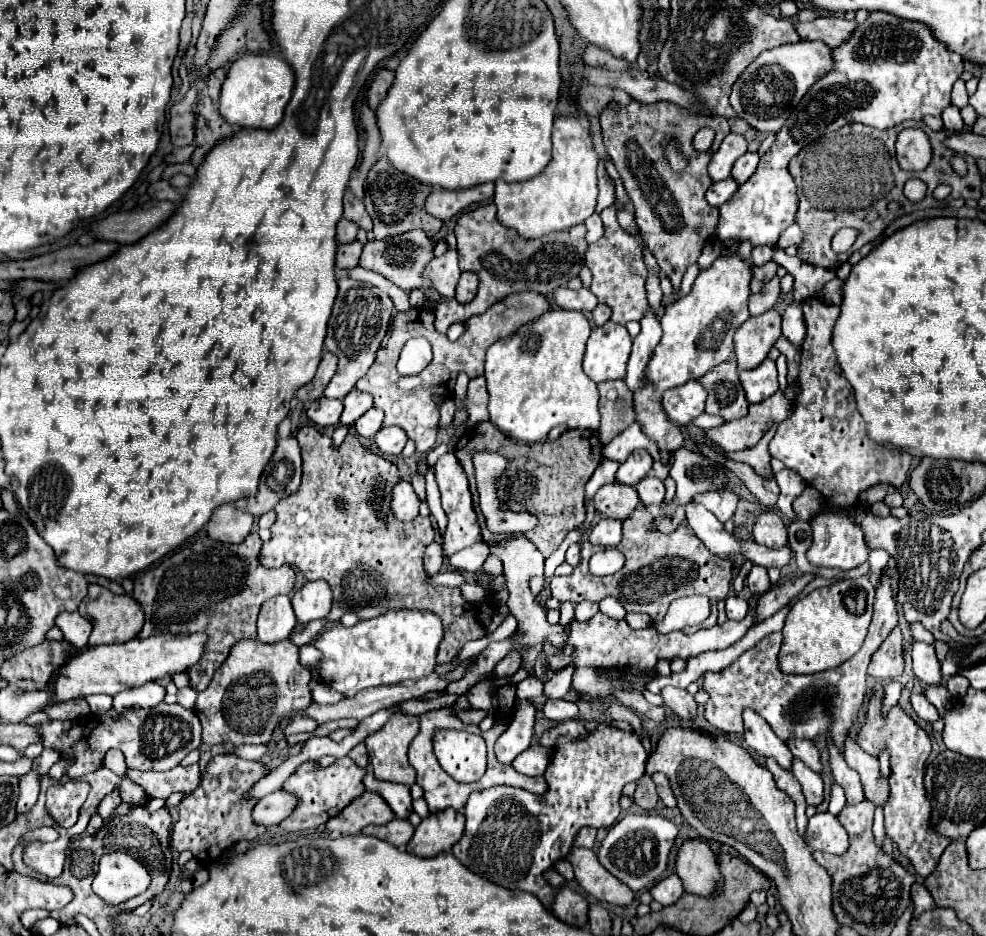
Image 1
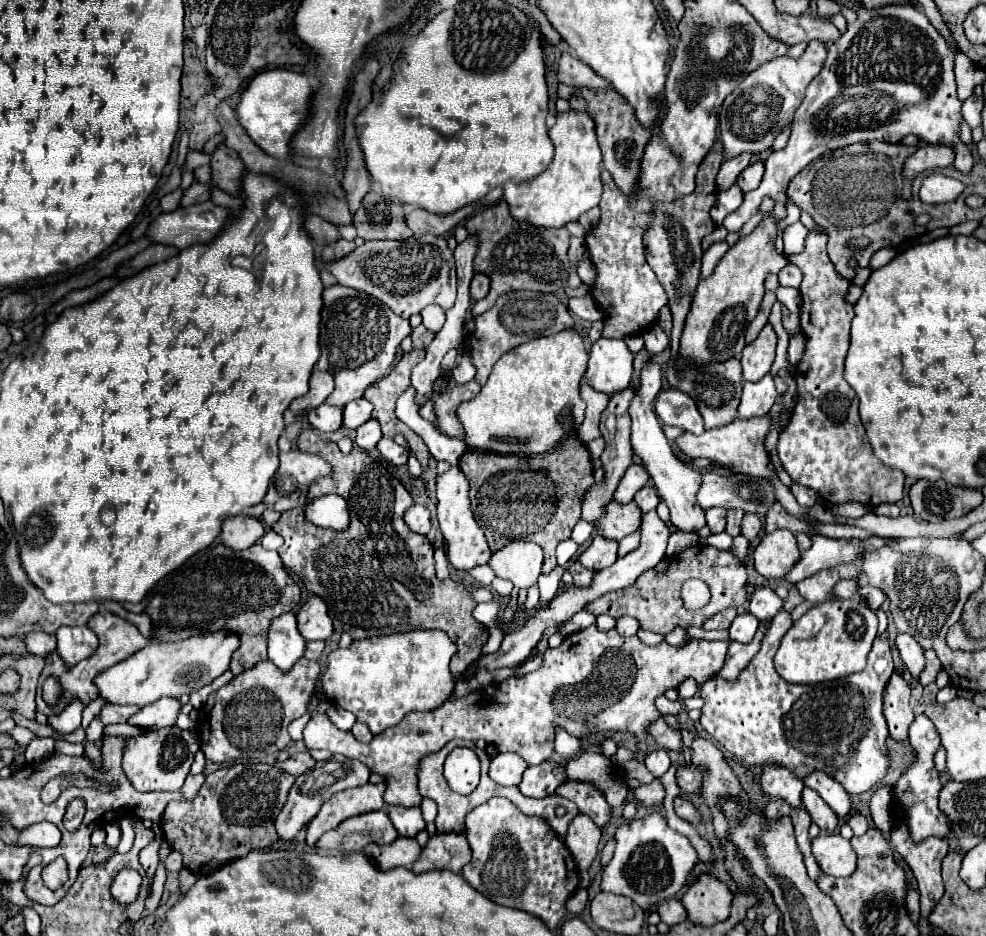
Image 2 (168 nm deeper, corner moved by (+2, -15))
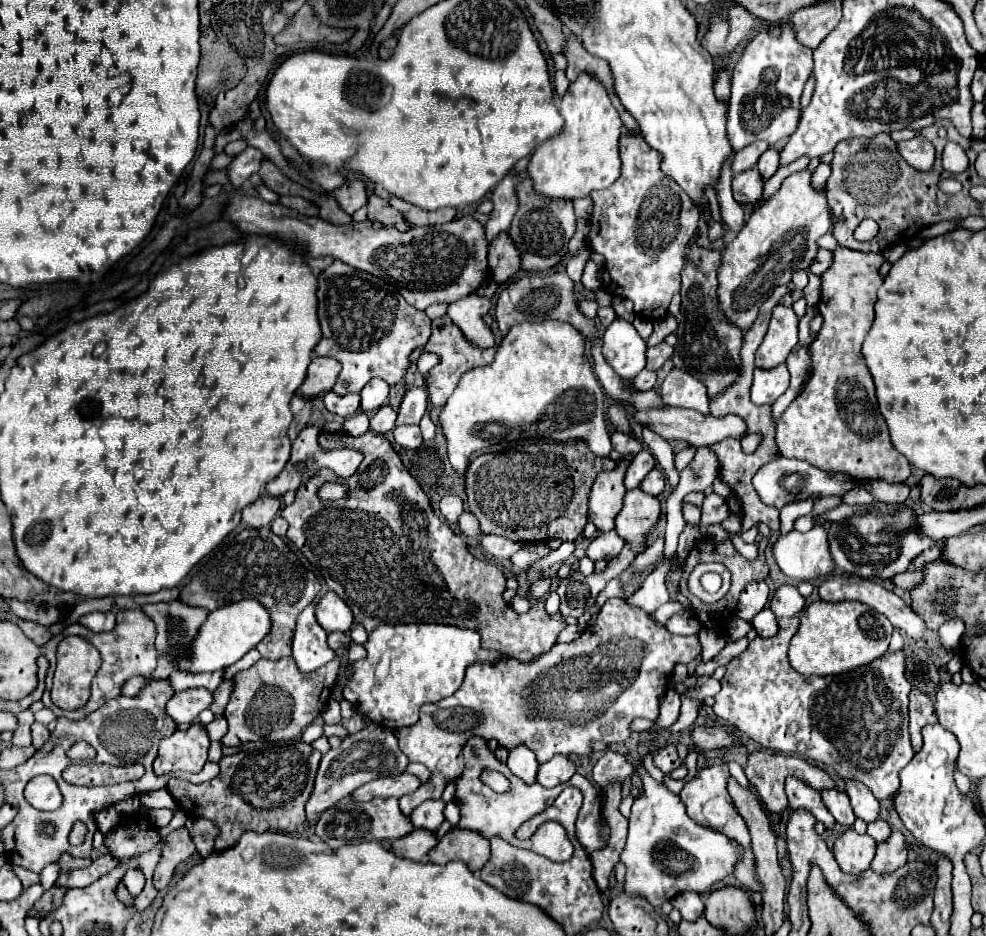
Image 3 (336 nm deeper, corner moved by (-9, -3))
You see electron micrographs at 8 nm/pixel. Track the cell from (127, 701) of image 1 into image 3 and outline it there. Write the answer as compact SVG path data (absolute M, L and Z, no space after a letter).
M187 689L177 693L167 703L167 713L177 723L193 723L201 711L209 709L213 703L213 693L207 689Z

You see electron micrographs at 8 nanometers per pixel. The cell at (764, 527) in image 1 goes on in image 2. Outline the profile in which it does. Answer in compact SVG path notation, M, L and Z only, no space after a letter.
M778 529L766 533L754 549L754 567L768 579L782 579L800 557L792 531Z

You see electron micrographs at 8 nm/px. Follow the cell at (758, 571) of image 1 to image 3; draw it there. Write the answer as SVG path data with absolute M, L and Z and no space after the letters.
M783 585L775 591L769 607L777 617L797 617L805 607L805 597L797 591L797 587Z

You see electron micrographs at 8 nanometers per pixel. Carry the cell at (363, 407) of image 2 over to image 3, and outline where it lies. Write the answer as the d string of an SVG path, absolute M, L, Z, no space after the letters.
M371 379L361 391L361 409L365 413L373 413L385 403L387 397L389 397L389 385L381 379Z

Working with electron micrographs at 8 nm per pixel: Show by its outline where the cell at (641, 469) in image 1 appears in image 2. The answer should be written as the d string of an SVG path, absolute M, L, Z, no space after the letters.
M630 465L624 477L620 479L620 485L614 491L614 499L618 503L630 503L634 495L648 483L648 473L642 465Z

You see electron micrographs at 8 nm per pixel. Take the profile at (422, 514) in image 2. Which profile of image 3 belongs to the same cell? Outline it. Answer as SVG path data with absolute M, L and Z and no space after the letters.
M445 495L445 497L441 499L441 503L439 503L439 509L441 509L441 515L443 515L449 523L457 525L457 521L459 521L459 517L461 517L461 513L463 513L463 499L457 497L457 495Z

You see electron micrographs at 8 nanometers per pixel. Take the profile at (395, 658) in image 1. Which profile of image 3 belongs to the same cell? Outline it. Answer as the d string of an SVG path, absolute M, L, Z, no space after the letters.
M437 623L383 624L365 643L367 659L353 665L353 677L345 685L343 697L371 723L401 729L419 721L423 703L437 703L453 695L465 677L465 669L475 661L501 659L499 653L479 645L481 635L471 629Z

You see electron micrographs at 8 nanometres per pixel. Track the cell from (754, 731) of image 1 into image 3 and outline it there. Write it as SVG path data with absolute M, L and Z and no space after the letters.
M791 777L787 779L785 783L785 791L787 791L787 797L789 797L789 807L791 809L805 809L809 811L817 821L821 821L827 829L833 829L835 825L835 819L833 815L827 811L823 799L821 799L821 793L817 793L815 789L811 789L807 783Z

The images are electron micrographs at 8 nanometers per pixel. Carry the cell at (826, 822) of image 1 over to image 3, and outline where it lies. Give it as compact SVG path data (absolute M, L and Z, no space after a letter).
M847 829L843 835L835 839L835 859L839 867L849 875L861 875L871 867L875 855L875 839L855 833L855 829Z

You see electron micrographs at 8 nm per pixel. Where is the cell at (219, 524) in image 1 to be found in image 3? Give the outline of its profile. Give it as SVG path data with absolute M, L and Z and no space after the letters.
M263 495L255 503L243 509L243 521L249 527L267 527L279 515L279 511L281 511L281 499Z

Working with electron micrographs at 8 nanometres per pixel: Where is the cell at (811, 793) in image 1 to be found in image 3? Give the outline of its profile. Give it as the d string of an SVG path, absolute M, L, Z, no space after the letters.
M827 789L827 791L821 791L823 795L823 801L825 801L825 807L831 811L831 815L835 817L837 823L845 825L845 827L851 827L855 823L855 813L851 809L851 803L849 803L849 797L837 789Z

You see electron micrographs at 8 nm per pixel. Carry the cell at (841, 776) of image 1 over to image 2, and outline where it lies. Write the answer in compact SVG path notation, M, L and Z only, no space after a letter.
M852 813L850 817L848 817L848 821L846 821L850 827L852 827L852 831L854 831L854 835L862 835L866 829L868 829L868 821L866 821L866 817L862 815L862 813Z

